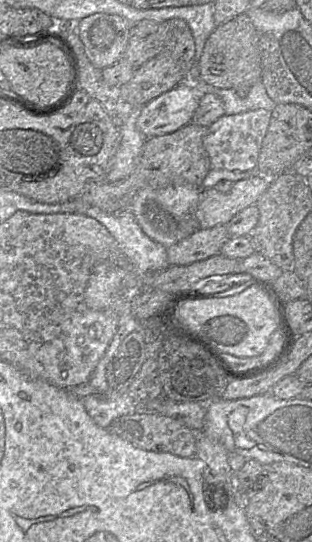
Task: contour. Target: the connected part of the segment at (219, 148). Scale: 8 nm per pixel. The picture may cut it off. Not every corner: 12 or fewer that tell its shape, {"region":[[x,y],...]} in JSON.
{"region":[[271,113],[224,115],[207,128],[211,169],[257,169]]}

